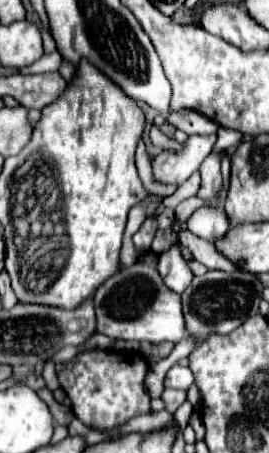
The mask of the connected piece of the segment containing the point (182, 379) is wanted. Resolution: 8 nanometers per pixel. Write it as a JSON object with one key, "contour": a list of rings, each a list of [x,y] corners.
{"contour":[[[175,365],[167,371],[165,375],[165,387],[173,387],[173,389],[183,389],[187,391],[193,383],[193,373],[189,367],[183,367],[183,365]]]}

